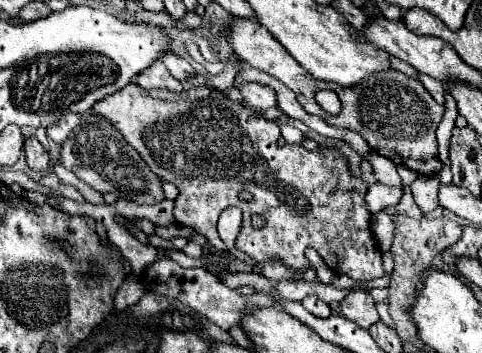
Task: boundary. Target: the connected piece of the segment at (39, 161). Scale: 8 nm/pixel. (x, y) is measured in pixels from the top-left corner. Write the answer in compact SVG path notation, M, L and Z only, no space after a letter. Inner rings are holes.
M35 137L25 139L25 153L27 153L27 165L33 171L47 171L49 169L49 155Z

